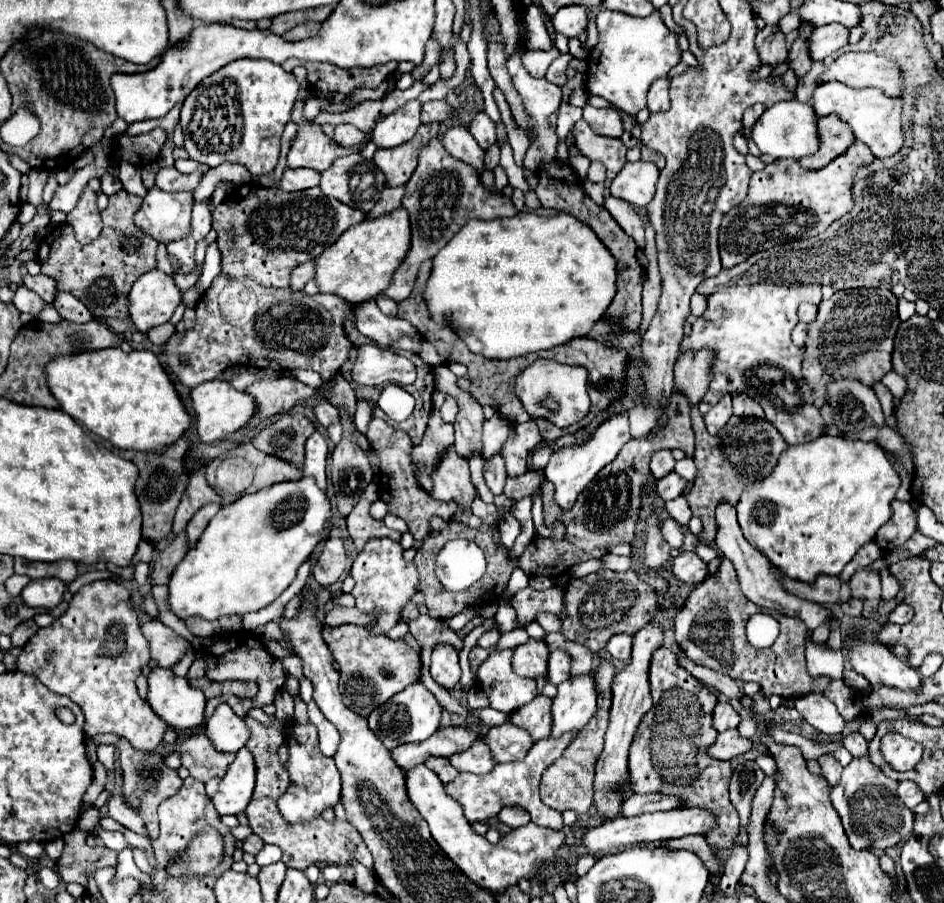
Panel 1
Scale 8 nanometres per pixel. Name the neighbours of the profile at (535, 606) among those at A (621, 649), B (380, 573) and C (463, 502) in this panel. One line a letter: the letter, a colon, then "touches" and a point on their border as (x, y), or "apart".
A: apart
B: apart
C: apart

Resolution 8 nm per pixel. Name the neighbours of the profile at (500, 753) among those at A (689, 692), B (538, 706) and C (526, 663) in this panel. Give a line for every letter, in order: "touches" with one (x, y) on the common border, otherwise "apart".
A: apart
B: touches (523, 728)
C: apart

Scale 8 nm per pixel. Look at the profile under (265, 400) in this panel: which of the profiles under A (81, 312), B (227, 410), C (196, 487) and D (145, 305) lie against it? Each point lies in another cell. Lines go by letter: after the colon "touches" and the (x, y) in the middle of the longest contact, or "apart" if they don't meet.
A: apart
B: touches (254, 400)
C: apart
D: apart

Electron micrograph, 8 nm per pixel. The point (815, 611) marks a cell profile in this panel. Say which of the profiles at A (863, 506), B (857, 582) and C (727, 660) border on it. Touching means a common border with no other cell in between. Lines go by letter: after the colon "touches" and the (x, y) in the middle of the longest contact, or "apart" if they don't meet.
A: touches (753, 545)
B: apart
C: touches (755, 603)

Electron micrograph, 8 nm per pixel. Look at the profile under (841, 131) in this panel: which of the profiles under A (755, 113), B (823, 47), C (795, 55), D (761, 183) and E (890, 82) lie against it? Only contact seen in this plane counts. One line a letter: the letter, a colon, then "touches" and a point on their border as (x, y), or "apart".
A: apart
B: apart
C: apart
D: touches (825, 165)
E: apart

